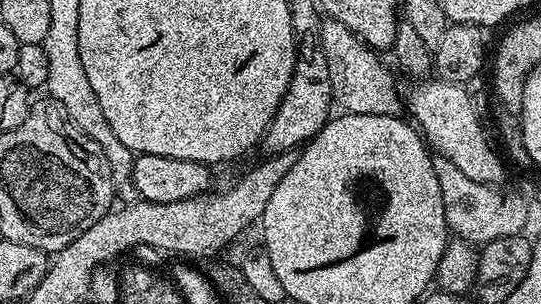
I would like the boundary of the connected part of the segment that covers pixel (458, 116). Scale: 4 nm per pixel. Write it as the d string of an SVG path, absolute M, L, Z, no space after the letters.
M439 78L429 79L412 97L407 97L406 108L416 115L414 124L430 145L433 153L452 160L466 178L474 178L479 184L503 185L504 164L498 153L492 149L488 136L484 133L482 118L470 104L467 90L459 84Z

